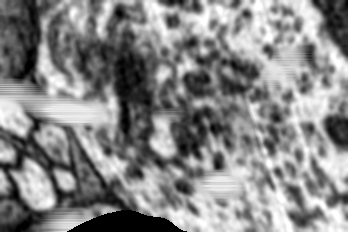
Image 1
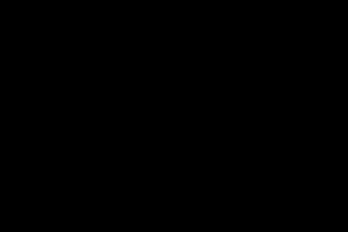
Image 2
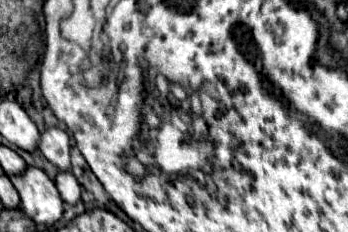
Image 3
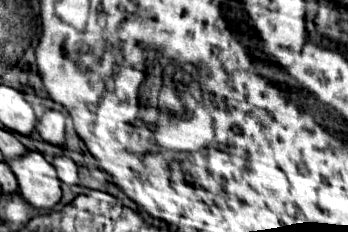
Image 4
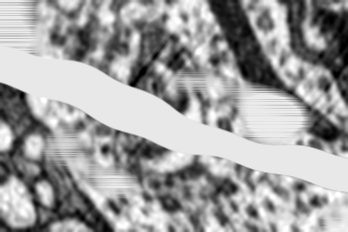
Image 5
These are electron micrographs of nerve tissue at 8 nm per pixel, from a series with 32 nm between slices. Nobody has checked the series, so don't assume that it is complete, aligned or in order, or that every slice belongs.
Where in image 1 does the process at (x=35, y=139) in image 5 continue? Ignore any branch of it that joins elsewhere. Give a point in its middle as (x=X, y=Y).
(x=51, y=138)

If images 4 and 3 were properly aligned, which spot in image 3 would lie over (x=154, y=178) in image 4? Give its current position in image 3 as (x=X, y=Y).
(x=158, y=197)

